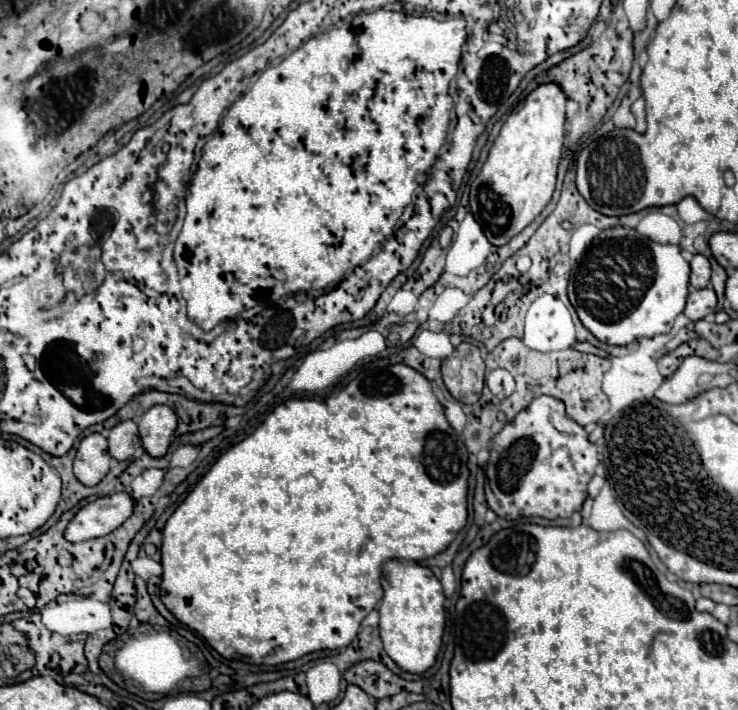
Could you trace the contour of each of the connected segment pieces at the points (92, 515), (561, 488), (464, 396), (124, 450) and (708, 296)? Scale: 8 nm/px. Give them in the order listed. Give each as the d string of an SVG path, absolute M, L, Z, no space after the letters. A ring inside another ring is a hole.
M112 493L88 503L68 523L64 535L68 541L86 541L104 537L118 529L134 509L134 501L128 493Z
M542 395L494 437L486 465L488 487L494 495L488 507L498 517L504 515L510 521L518 517L572 517L588 497L586 485L598 463L598 451L596 445L588 441L588 433L572 419L566 419L558 399Z
M460 343L442 363L442 377L454 399L476 403L484 387L484 361L472 343Z
M122 421L108 433L108 451L116 461L126 461L134 457L138 447L138 427L134 421Z
M710 287L692 289L692 293L688 295L684 315L690 321L700 321L700 319L706 319L708 315L712 315L714 311L716 311L716 293L714 293L714 289L710 289Z

